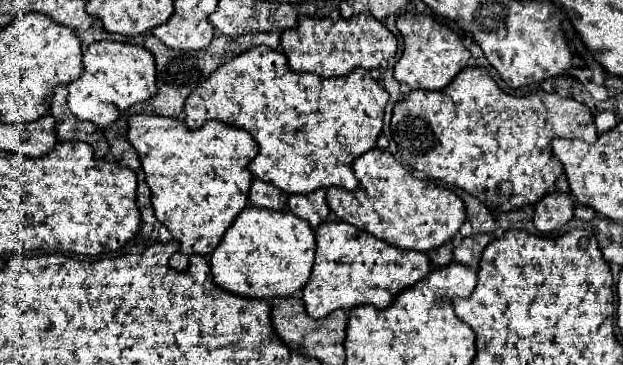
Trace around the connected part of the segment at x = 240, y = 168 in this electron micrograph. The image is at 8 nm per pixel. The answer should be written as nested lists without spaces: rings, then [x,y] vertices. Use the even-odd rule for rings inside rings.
[[[135,114],[129,118],[127,138],[137,150],[141,166],[147,174],[147,184],[151,188],[151,204],[157,220],[169,228],[173,240],[181,244],[183,254],[211,254],[221,242],[225,230],[247,206],[247,194],[253,182],[253,174],[247,166],[259,152],[255,140],[245,130],[233,128],[219,120],[209,120],[199,130],[189,130],[181,120],[149,114]]]

